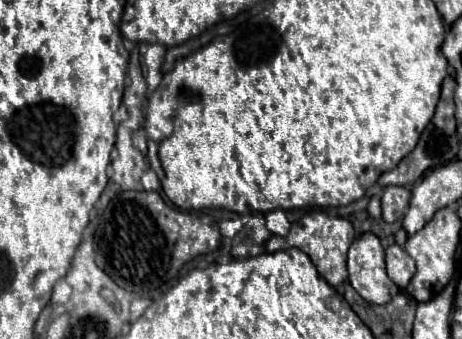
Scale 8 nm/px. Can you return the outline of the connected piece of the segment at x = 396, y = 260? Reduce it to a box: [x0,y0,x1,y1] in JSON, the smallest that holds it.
[385,244,415,288]

